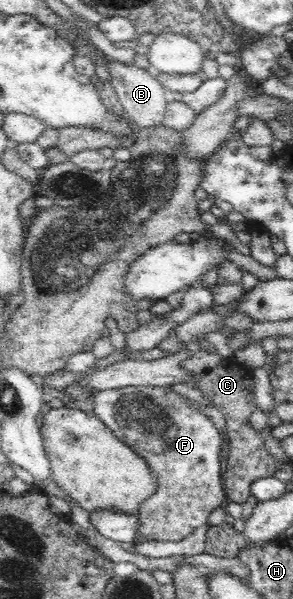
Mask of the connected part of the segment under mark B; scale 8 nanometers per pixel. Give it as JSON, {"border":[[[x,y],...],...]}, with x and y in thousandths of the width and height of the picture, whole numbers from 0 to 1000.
{"border":[[[365,93],[365,114],[379,124],[379,142],[399,155],[413,177],[427,182],[440,204],[468,209],[471,215],[549,209],[577,172],[577,150],[543,132],[543,125],[515,117],[474,115],[468,109],[416,109],[406,102]]]}

